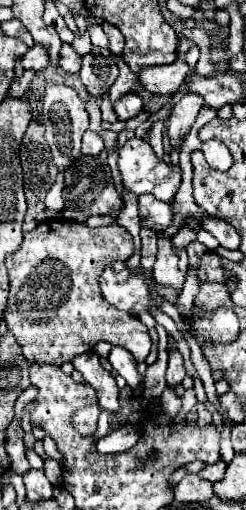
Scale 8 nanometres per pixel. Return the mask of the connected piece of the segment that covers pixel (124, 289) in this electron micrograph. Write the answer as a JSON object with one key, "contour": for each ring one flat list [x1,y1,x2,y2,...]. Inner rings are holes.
{"contour":[[115,262,107,266,99,284,101,284,101,292,105,300,131,316,137,316,143,310,157,308,155,302,149,298,143,270,131,276,125,262]]}

